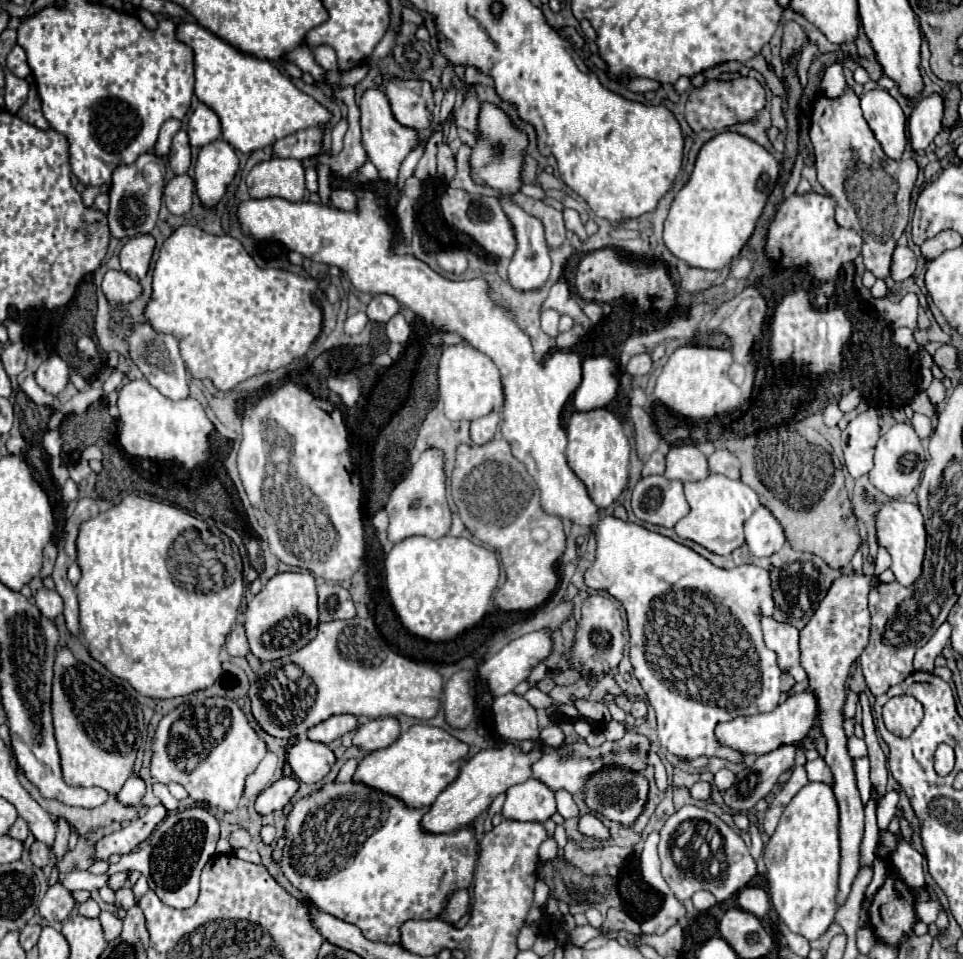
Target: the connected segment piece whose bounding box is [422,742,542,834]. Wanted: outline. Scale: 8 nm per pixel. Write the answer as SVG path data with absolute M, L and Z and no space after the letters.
M506 742L502 746L478 752L476 756L464 762L458 778L430 806L430 810L422 818L422 828L432 834L448 834L458 830L460 826L470 824L480 812L490 808L496 796L504 794L510 786L522 784L532 778L530 766L534 766L538 758L542 758L542 748L530 748L528 752L522 752L520 744L514 742Z

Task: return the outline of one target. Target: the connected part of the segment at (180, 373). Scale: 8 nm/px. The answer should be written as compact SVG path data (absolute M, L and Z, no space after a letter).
M142 322L138 326L130 326L130 334L124 336L128 342L128 356L134 360L134 364L140 368L144 378L158 388L164 396L172 400L180 400L188 396L188 380L186 380L186 370L184 362L178 350L178 340L172 334L158 334L150 322Z

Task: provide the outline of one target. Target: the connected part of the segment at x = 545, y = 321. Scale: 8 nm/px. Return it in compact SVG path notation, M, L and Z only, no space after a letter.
M546 310L546 312L542 314L542 318L540 318L542 330L544 330L548 336L552 336L552 338L558 336L558 320L560 320L560 314L554 312L554 310Z

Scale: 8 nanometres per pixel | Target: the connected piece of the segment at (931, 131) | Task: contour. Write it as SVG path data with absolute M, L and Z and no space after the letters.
M934 94L920 98L908 120L910 148L912 150L928 148L942 130L940 122L942 122L942 96Z

